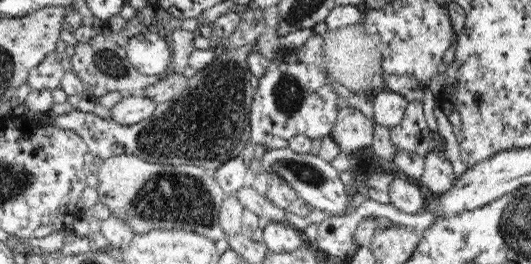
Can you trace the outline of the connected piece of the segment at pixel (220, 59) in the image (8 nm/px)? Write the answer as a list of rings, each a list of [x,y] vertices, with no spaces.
[[[248,45],[241,49],[218,50],[216,59],[205,68],[197,71],[188,81],[187,90],[171,101],[158,104],[155,113],[137,124],[123,126],[112,119],[101,120],[94,113],[85,114],[78,109],[73,109],[69,114],[55,114],[52,109],[35,113],[44,124],[49,124],[61,130],[69,130],[78,134],[89,152],[105,159],[117,155],[133,155],[150,163],[159,164],[186,164],[216,171],[222,164],[241,154],[245,142],[250,140],[249,114],[252,108],[254,93],[254,78],[249,71],[246,54],[255,48]]]

